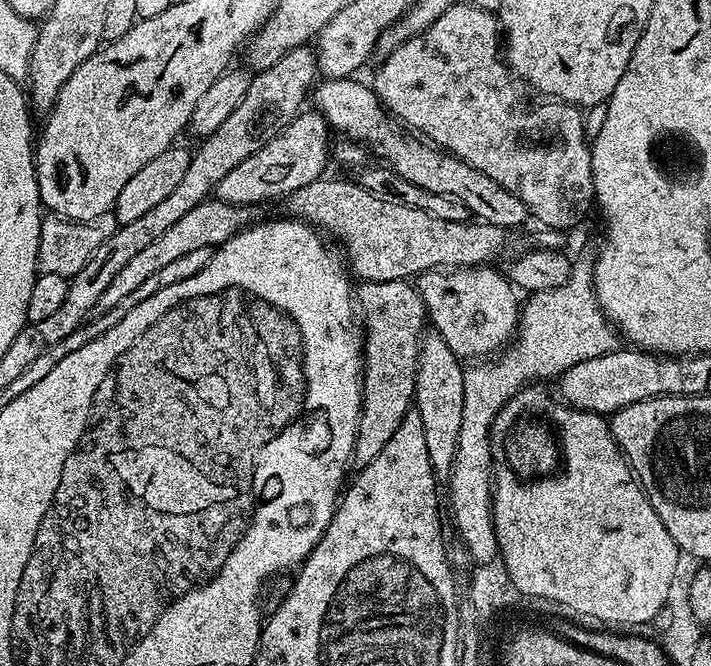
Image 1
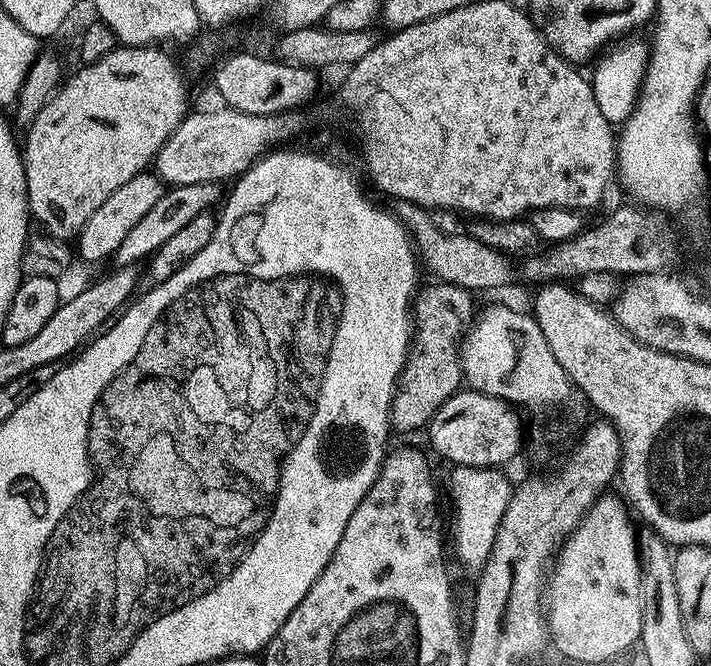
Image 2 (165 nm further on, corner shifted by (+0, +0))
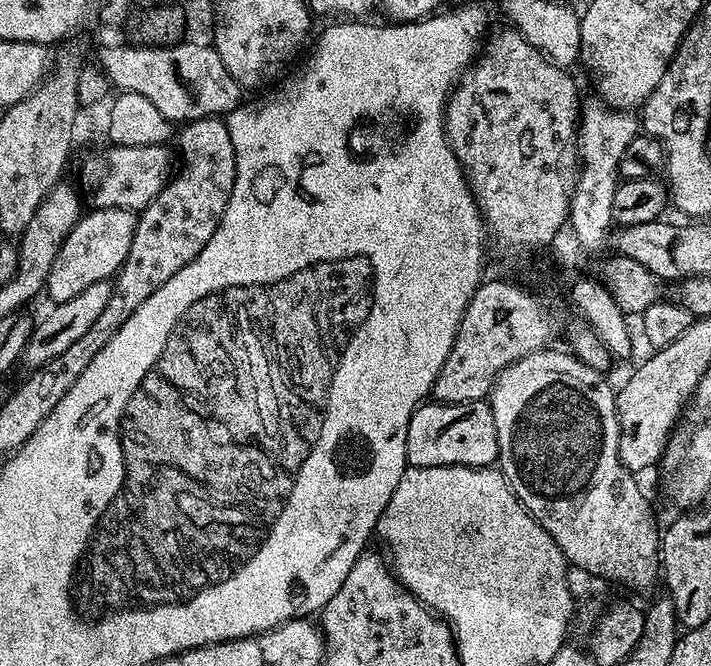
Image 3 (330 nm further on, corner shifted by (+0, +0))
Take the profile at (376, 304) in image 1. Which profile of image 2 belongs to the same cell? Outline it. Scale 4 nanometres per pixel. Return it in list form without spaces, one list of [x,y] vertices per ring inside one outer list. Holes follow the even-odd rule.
[[[432,282],[428,289],[419,293],[414,304],[414,343],[411,345],[408,360],[396,382],[396,392],[392,395],[392,426],[398,433],[416,432],[427,429],[438,409],[462,388],[460,349],[472,316],[473,293],[456,284]]]

